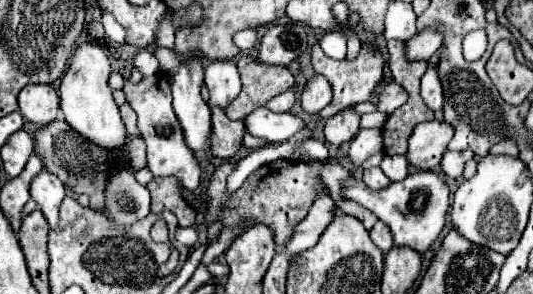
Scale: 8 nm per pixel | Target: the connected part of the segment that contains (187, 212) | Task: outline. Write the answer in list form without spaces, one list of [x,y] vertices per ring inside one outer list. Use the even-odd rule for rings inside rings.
[[[153,178],[153,182],[149,182],[147,188],[151,192],[151,212],[171,210],[177,216],[181,228],[189,228],[195,224],[195,210],[181,196],[179,178]]]

